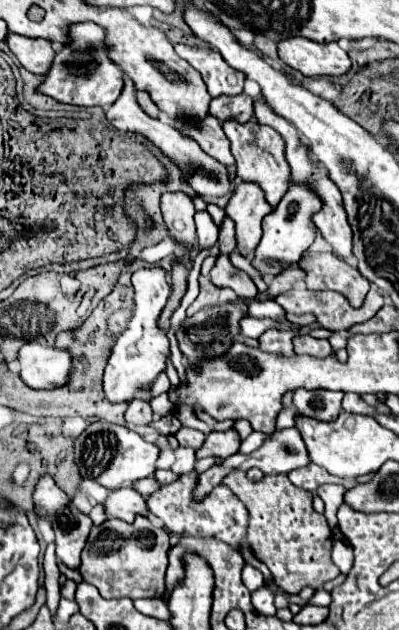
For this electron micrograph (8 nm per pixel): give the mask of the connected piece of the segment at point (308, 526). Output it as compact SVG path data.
M232 470L228 476L224 476L222 480L236 496L238 500L246 506L248 510L248 546L252 550L252 554L264 562L272 576L274 576L274 582L288 594L298 594L302 588L306 586L312 586L316 590L322 588L324 582L328 580L334 580L340 572L338 568L334 566L332 558L330 558L330 552L332 552L332 532L328 528L328 522L324 518L324 514L318 514L314 508L312 508L312 494L308 490L302 490L298 486L294 486L288 476L284 474L272 474L272 476L264 476L260 482L252 482L246 472L242 470Z

